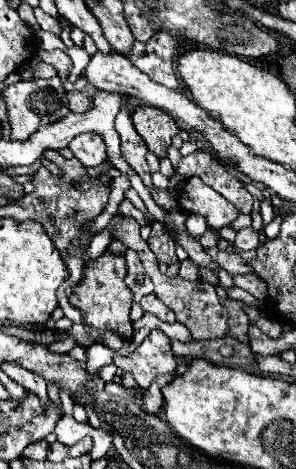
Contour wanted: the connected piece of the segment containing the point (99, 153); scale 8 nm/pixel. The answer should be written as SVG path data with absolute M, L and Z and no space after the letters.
M80 134L70 142L68 148L86 168L96 168L104 164L108 158L106 144L98 134Z

